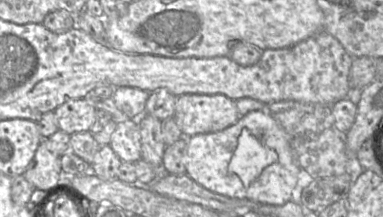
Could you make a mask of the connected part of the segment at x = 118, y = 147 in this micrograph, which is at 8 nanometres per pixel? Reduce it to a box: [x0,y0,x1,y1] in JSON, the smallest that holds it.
[110,119,141,163]

